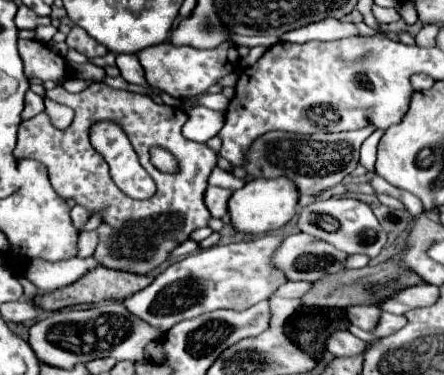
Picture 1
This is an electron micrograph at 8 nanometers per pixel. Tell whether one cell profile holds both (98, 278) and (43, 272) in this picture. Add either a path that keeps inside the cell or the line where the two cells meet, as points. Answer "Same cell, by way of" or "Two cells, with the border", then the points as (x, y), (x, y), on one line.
Two cells, with the border (45, 293), (52, 293), (57, 289), (72, 285), (87, 275), (89, 271), (100, 266)

